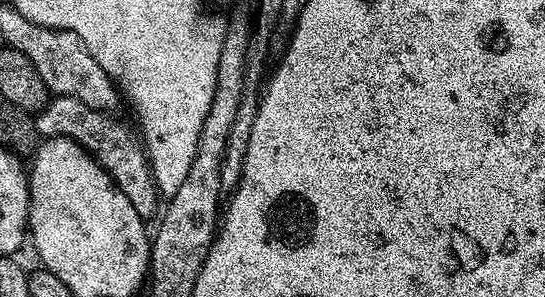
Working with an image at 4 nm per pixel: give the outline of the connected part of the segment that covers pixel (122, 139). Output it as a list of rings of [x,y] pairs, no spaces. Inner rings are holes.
[[[59,95],[50,98],[49,104],[42,111],[36,112],[35,124],[38,136],[46,139],[67,137],[77,142],[113,178],[123,197],[131,201],[135,213],[139,213],[139,217],[143,220],[152,220],[152,215],[158,214],[159,192],[157,182],[153,179],[153,169],[149,166],[149,156],[139,142],[138,136],[136,139],[119,120],[113,118],[117,117],[91,109],[80,103],[76,97]]]

